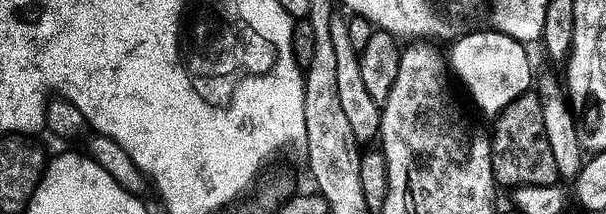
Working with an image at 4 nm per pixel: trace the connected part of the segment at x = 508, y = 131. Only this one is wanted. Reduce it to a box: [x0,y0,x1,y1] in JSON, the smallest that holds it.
[490,93,560,189]

